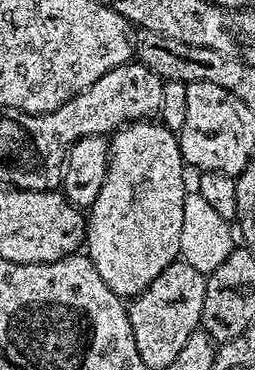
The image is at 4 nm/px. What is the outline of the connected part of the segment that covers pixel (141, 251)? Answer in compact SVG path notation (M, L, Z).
M158 121L132 122L115 131L109 150L107 179L101 184L101 192L97 192L97 200L93 200L85 218L85 253L97 272L101 272L101 280L120 298L130 300L145 292L145 288L180 257L181 216L189 190L183 187L185 163L176 131L168 130Z

